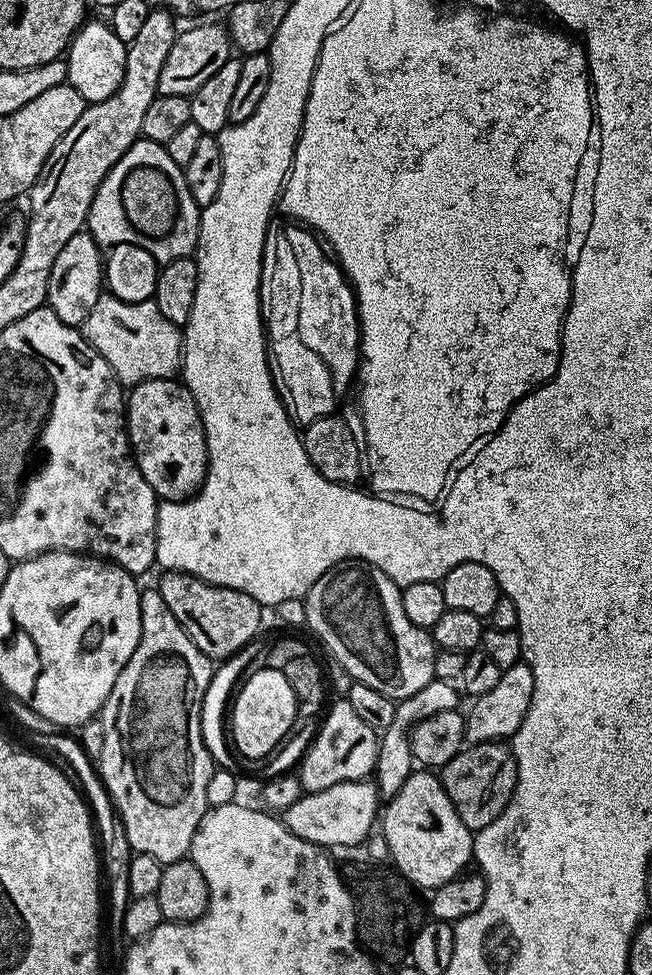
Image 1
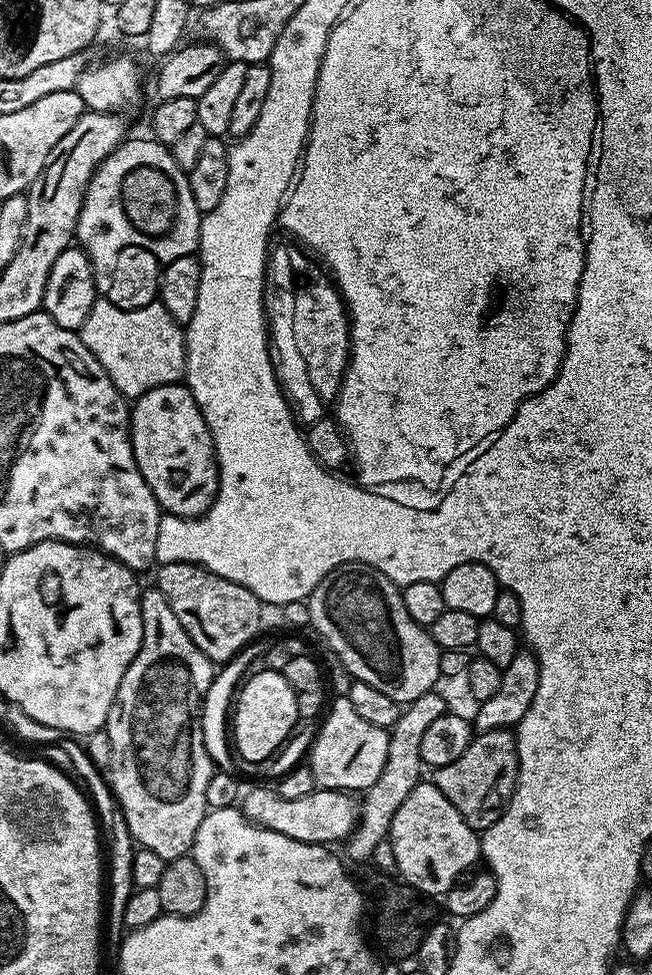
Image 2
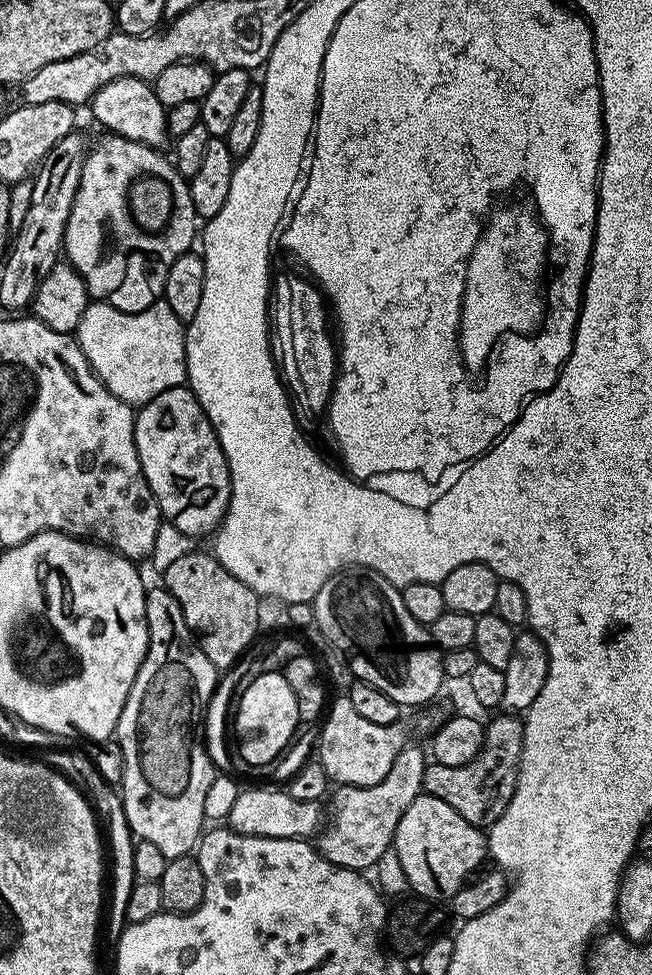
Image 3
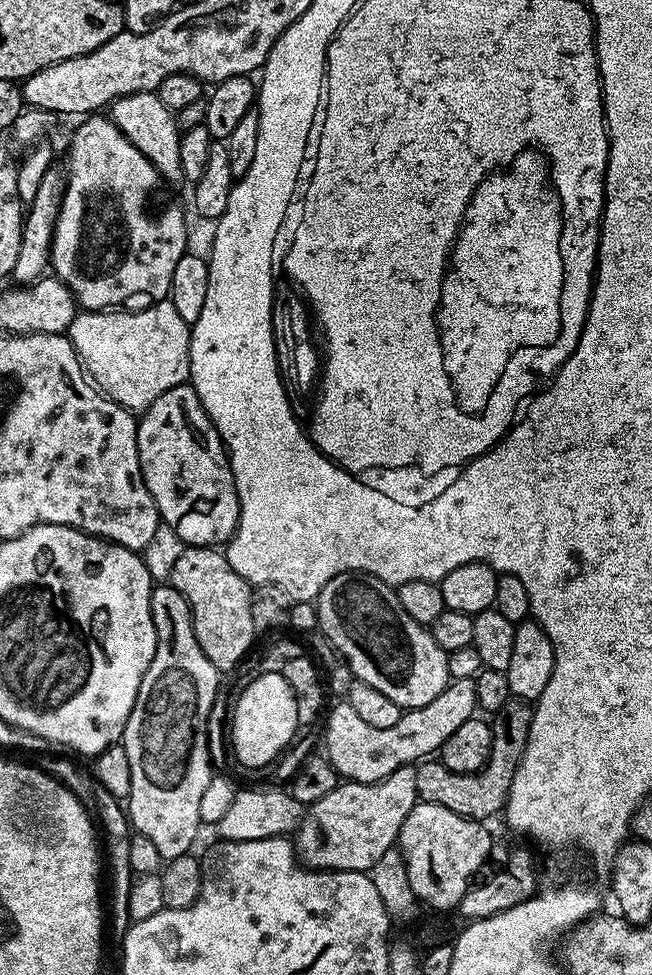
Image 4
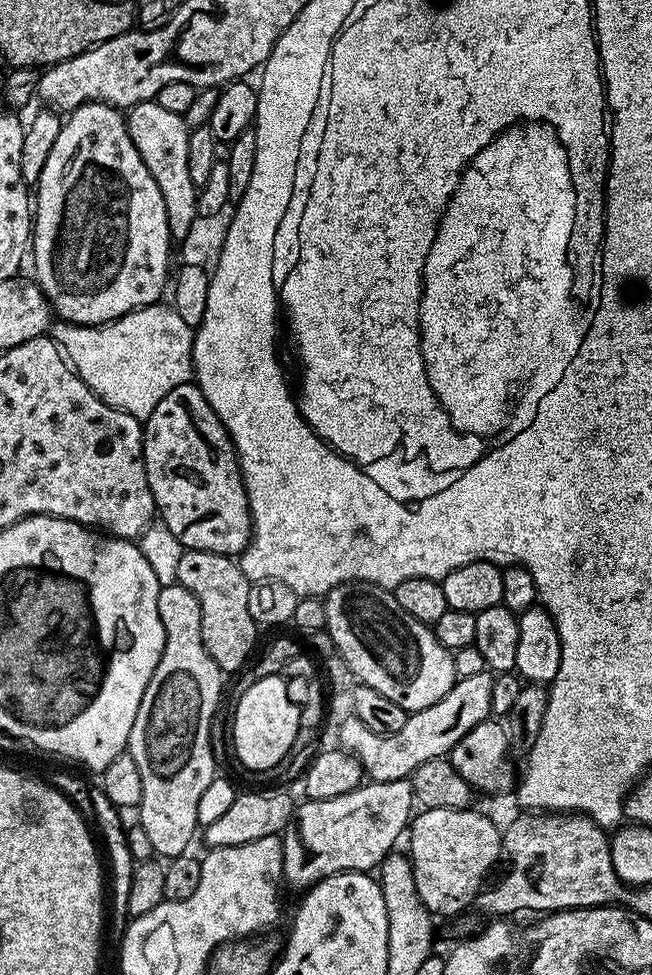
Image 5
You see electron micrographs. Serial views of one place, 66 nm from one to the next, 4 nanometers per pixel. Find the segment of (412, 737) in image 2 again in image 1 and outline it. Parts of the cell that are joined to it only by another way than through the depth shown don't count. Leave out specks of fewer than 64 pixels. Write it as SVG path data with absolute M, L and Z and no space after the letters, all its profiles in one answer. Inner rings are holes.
M434 678L430 682L426 682L426 686L422 686L422 690L410 694L410 698L397 703L394 710L394 722L390 722L388 729L379 733L380 749L376 759L376 772L378 777L380 776L378 791L381 797L390 798L394 794L398 794L398 790L402 790L406 778L410 778L413 774L412 727L418 722L430 718L430 714L459 709L461 707L460 696L462 697L461 689L453 681Z

